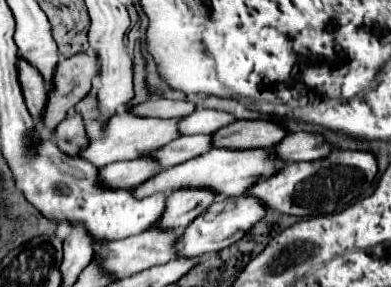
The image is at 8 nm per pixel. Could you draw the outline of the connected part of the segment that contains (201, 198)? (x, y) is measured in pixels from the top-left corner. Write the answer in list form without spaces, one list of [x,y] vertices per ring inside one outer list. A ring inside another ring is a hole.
[[[179,189],[167,197],[167,211],[155,223],[157,229],[185,229],[197,215],[201,215],[215,199],[215,193],[203,189]]]

